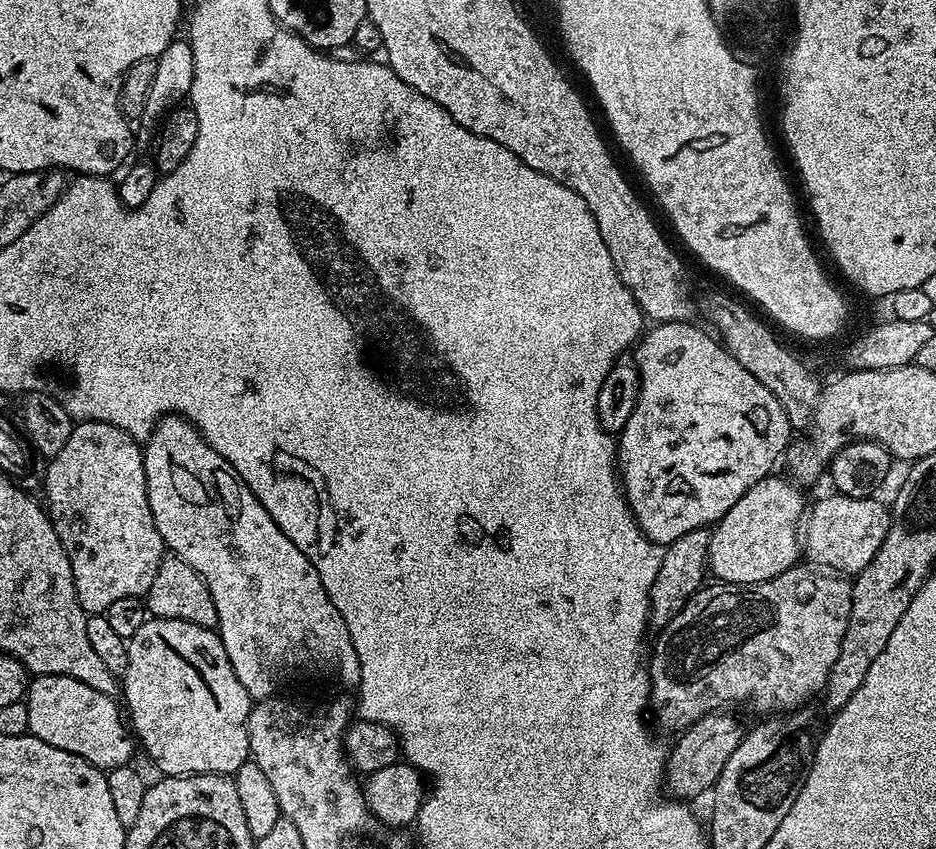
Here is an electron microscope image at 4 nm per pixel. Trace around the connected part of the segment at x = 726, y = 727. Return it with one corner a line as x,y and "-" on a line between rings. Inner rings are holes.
731,711
707,712
698,722
679,733
680,741
671,745
666,761
666,788
675,799
681,802
692,802
695,796
711,793
716,787
716,780
722,774
722,766
738,750
744,741
746,728
740,725
736,716
731,716

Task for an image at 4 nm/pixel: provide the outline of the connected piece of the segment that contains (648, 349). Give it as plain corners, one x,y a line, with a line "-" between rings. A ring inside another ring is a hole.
692,322
657,323
652,326
649,332
647,329
643,333
634,352
634,363
640,370
638,402
634,406
634,414
630,414
626,426
618,433
618,447
616,449
618,479
624,489
624,496
628,500
628,509
632,512
632,517
636,520
637,526
643,530
645,536
653,544
661,546
674,543
678,538
682,538
682,534
690,534
690,530
715,525
716,521
728,513
730,506
734,506
734,502
738,502
738,498
742,498
742,494
746,494
746,490
750,490
750,486
754,486
754,482
770,475
775,469
772,467
775,466
776,459
780,455
781,459
789,451
790,441
794,436
792,423
786,418
786,410
782,410
782,402
778,402
778,398
774,398
774,394
770,394
770,390
766,390
766,386
762,386
762,382
758,382
758,378
754,378
754,374
750,374
750,370
746,370
746,366
739,364
724,349
719,339
713,338
711,335
708,337
706,333
695,328
694,325
695,323

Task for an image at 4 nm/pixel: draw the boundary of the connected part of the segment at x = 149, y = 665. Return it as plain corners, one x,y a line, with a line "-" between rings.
149,618
139,628
138,634
134,634
134,638
128,641
128,665
122,677
122,696
123,692
125,700
123,703
126,705
126,716
130,721
131,731
139,745
141,742
144,746
145,754
156,763
160,774
164,776
228,776
236,773
243,764
249,763
248,716
252,713
254,701
242,686
242,682
238,682
238,674
234,674
234,670
230,666
230,658
226,658
226,646
213,629
194,626
194,622

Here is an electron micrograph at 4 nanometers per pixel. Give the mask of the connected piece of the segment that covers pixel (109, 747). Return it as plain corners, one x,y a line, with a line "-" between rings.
37,676
26,689
26,703
30,714
29,733
50,746
58,746
58,750
66,750
70,754
90,762
95,768
101,770
123,768
131,761
128,759
132,756
134,736
122,715
121,705
119,703
116,705
116,702
113,697
94,690
94,686
86,686
86,682
78,682
78,678

